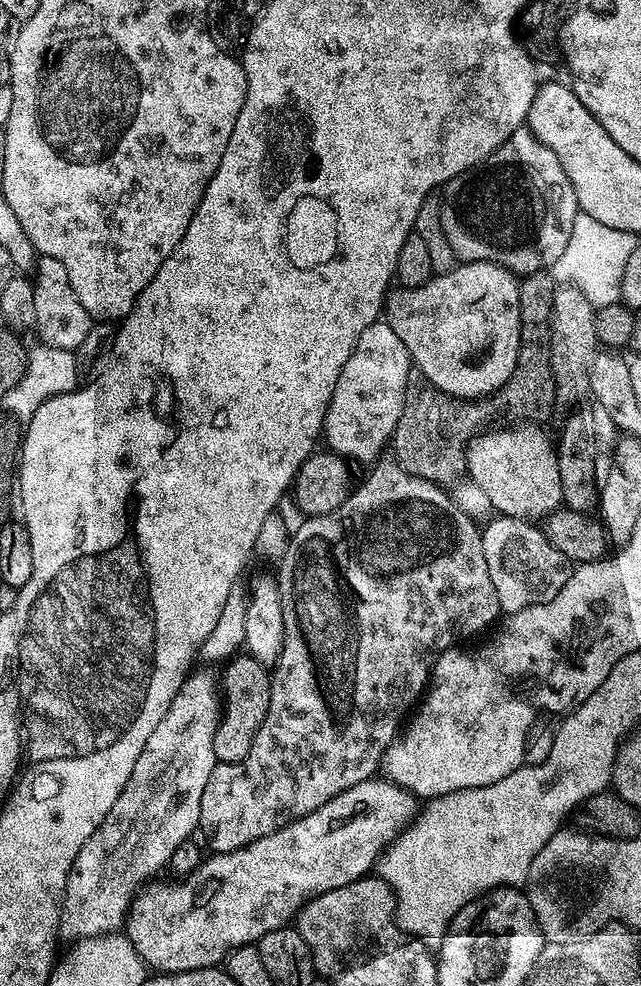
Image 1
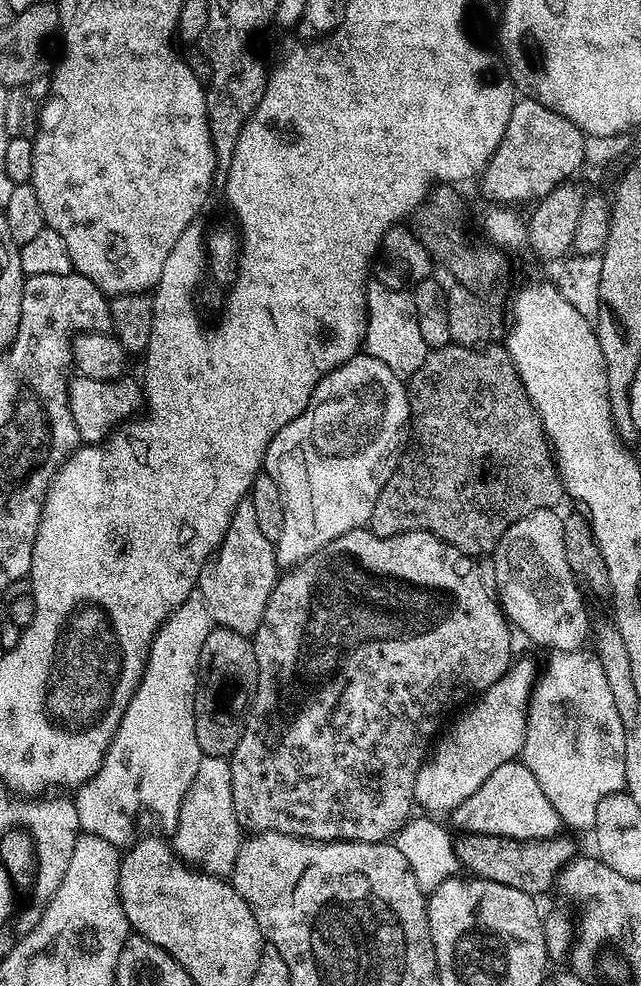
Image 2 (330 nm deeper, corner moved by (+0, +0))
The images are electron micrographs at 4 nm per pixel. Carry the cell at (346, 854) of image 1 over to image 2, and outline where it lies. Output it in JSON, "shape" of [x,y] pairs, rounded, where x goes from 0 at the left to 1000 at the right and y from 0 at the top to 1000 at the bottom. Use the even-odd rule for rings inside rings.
{"shape":[[[807,769],[777,777],[771,785],[721,813],[702,826],[704,839],[719,845],[771,846],[810,852],[850,852],[860,848],[872,848],[877,844],[877,833],[871,822],[858,817],[858,809],[846,805],[846,797],[839,797],[836,784],[819,777],[816,770]]]}

